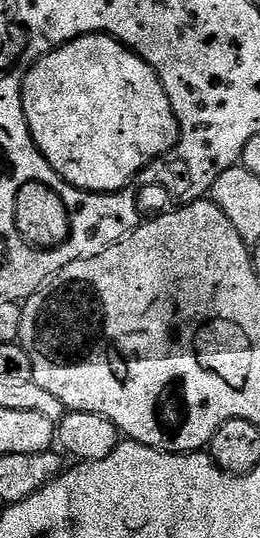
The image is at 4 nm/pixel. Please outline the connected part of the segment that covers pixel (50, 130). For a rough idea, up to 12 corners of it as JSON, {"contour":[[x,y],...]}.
{"contour":[[86,36],[27,81],[53,171],[117,193],[179,137],[155,69]]}

